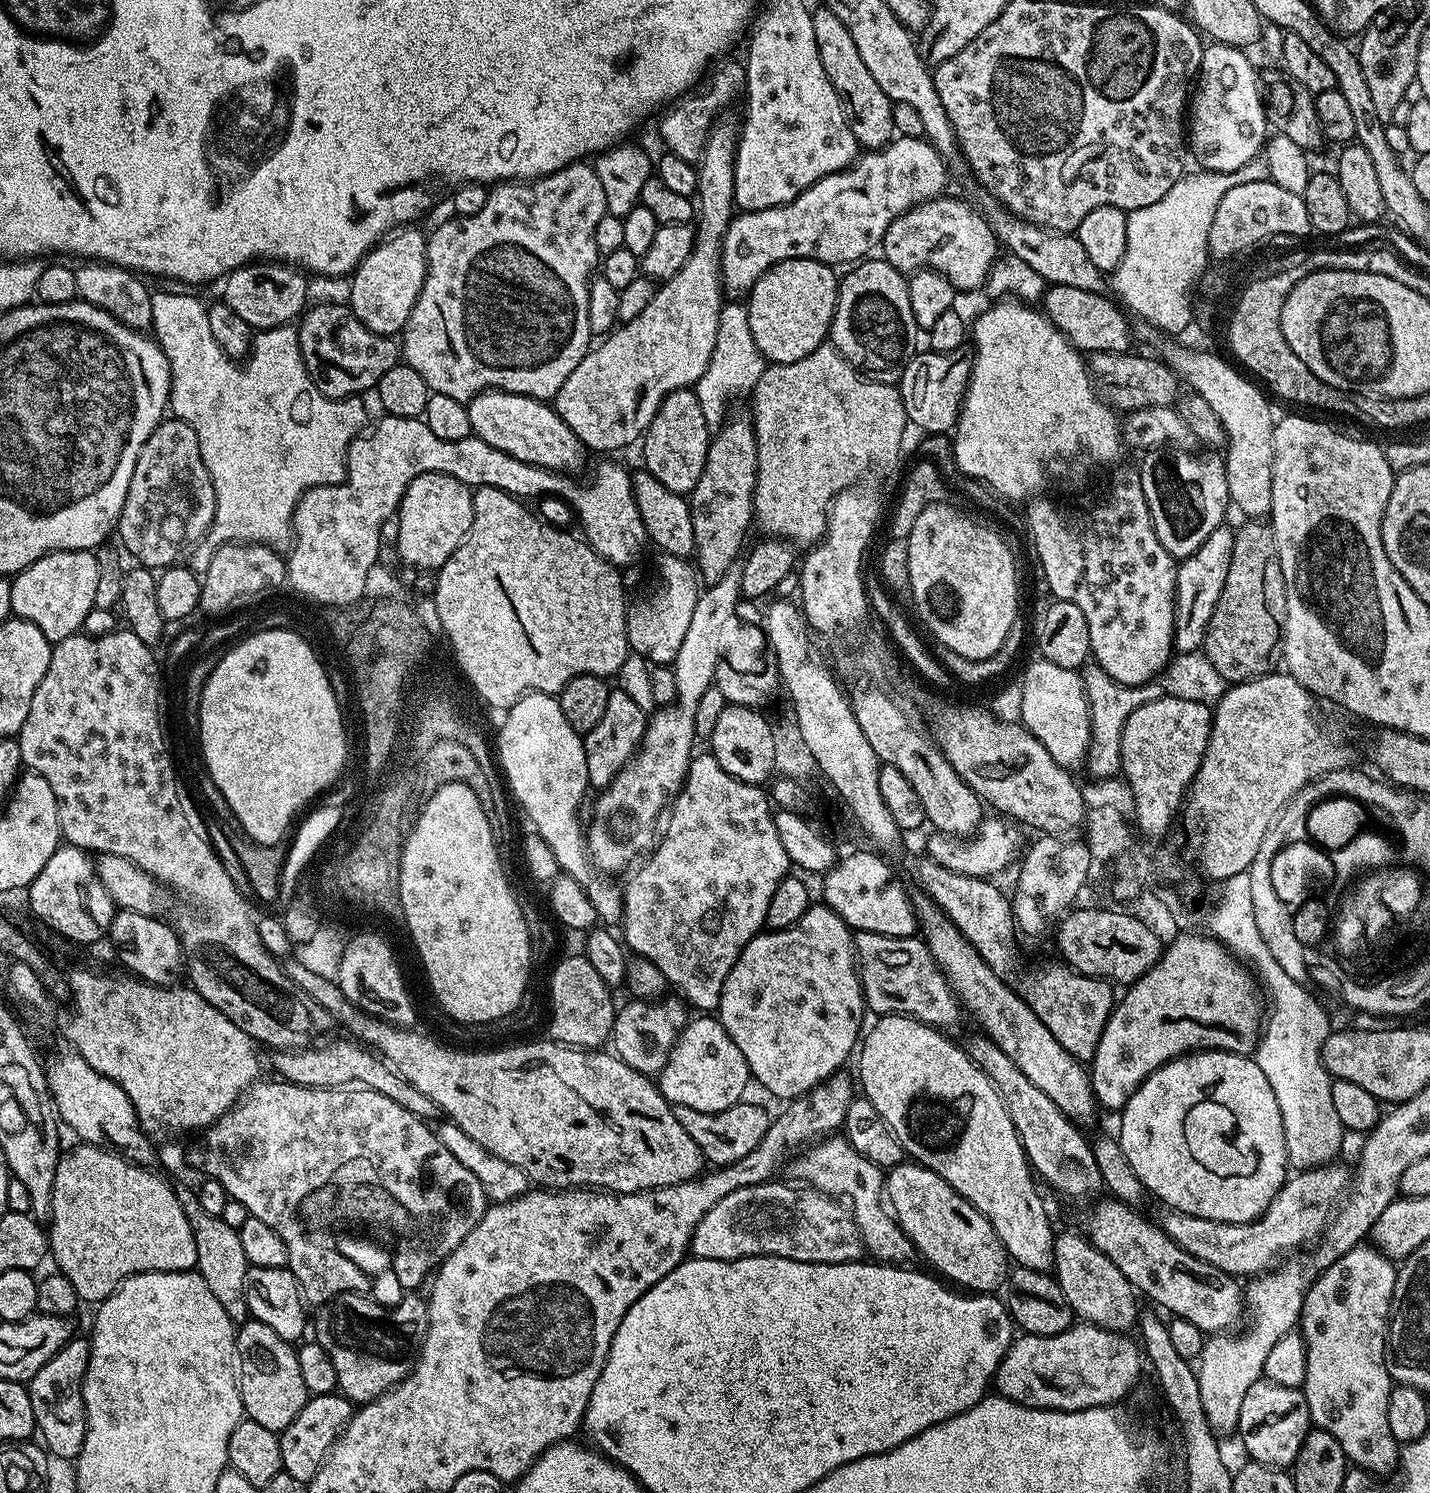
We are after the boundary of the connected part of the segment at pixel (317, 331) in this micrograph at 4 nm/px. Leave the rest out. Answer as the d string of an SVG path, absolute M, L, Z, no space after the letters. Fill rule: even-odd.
M316 304L307 309L299 317L298 331L300 334L300 353L308 371L308 377L318 386L318 390L331 400L344 400L348 396L360 396L364 391L375 389L376 384L390 370L402 356L397 341L390 336L380 336L371 332L357 316L351 307L344 304Z

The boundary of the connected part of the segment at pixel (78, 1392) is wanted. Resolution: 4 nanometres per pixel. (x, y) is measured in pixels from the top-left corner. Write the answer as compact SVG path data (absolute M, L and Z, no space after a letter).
M87 1339L69 1340L68 1344L62 1346L62 1350L58 1350L58 1354L54 1354L54 1358L50 1358L50 1362L46 1362L46 1366L42 1366L42 1370L38 1370L38 1374L34 1374L26 1384L30 1406L34 1410L38 1436L41 1436L39 1439L55 1459L57 1456L60 1460L75 1461L86 1438L82 1386L90 1358L88 1346Z

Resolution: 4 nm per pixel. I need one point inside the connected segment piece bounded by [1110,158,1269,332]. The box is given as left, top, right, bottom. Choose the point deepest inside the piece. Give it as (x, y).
(1166, 254)

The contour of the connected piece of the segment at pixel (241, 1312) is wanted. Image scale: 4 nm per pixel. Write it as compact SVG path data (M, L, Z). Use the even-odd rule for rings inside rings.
M176 1188L176 1197L190 1222L190 1230L194 1234L194 1250L198 1250L195 1271L210 1286L210 1294L222 1302L222 1310L230 1314L232 1323L239 1326L249 1319L248 1303L244 1293L244 1283L246 1282L246 1270L250 1267L246 1258L246 1250L242 1250L242 1238L239 1231L226 1226L222 1216L206 1214L202 1210L202 1204L198 1202L196 1192L193 1189Z

